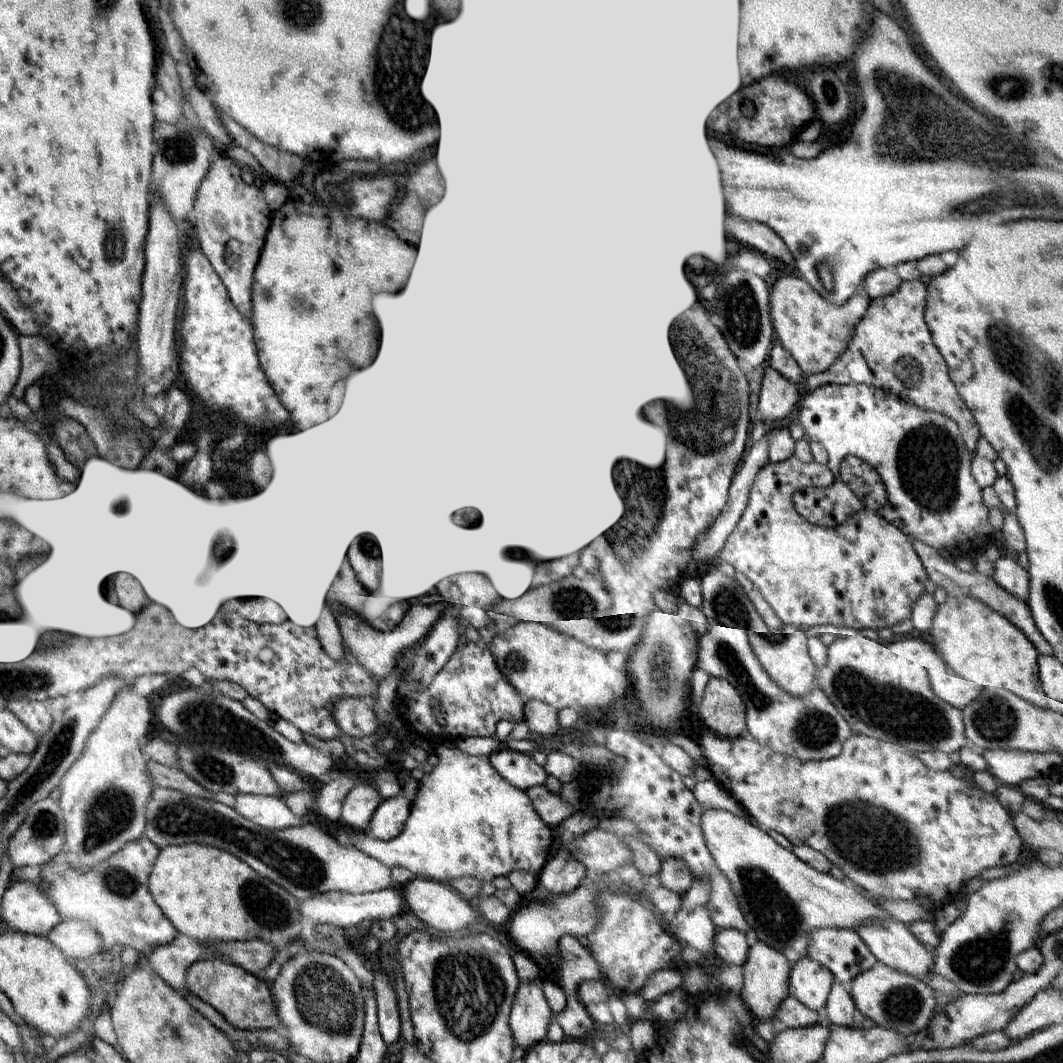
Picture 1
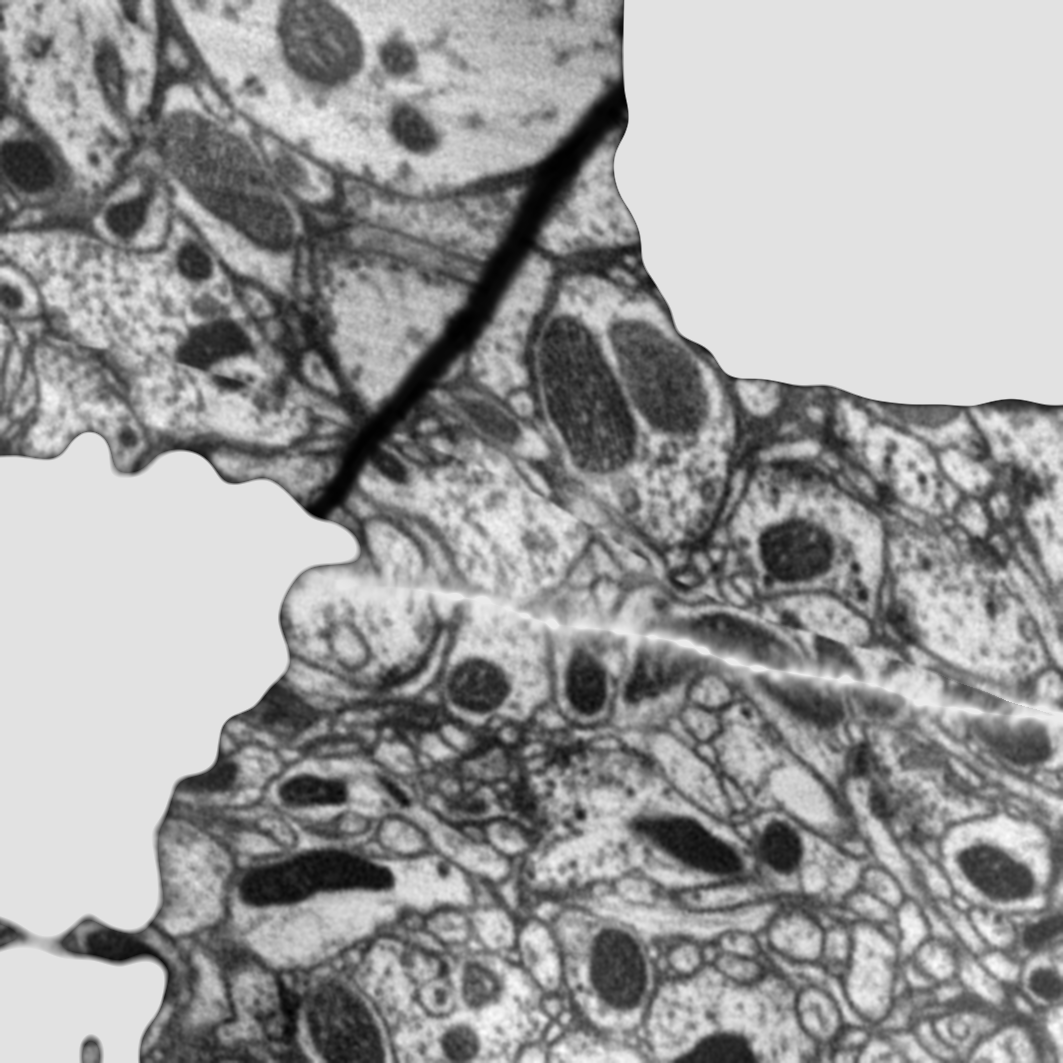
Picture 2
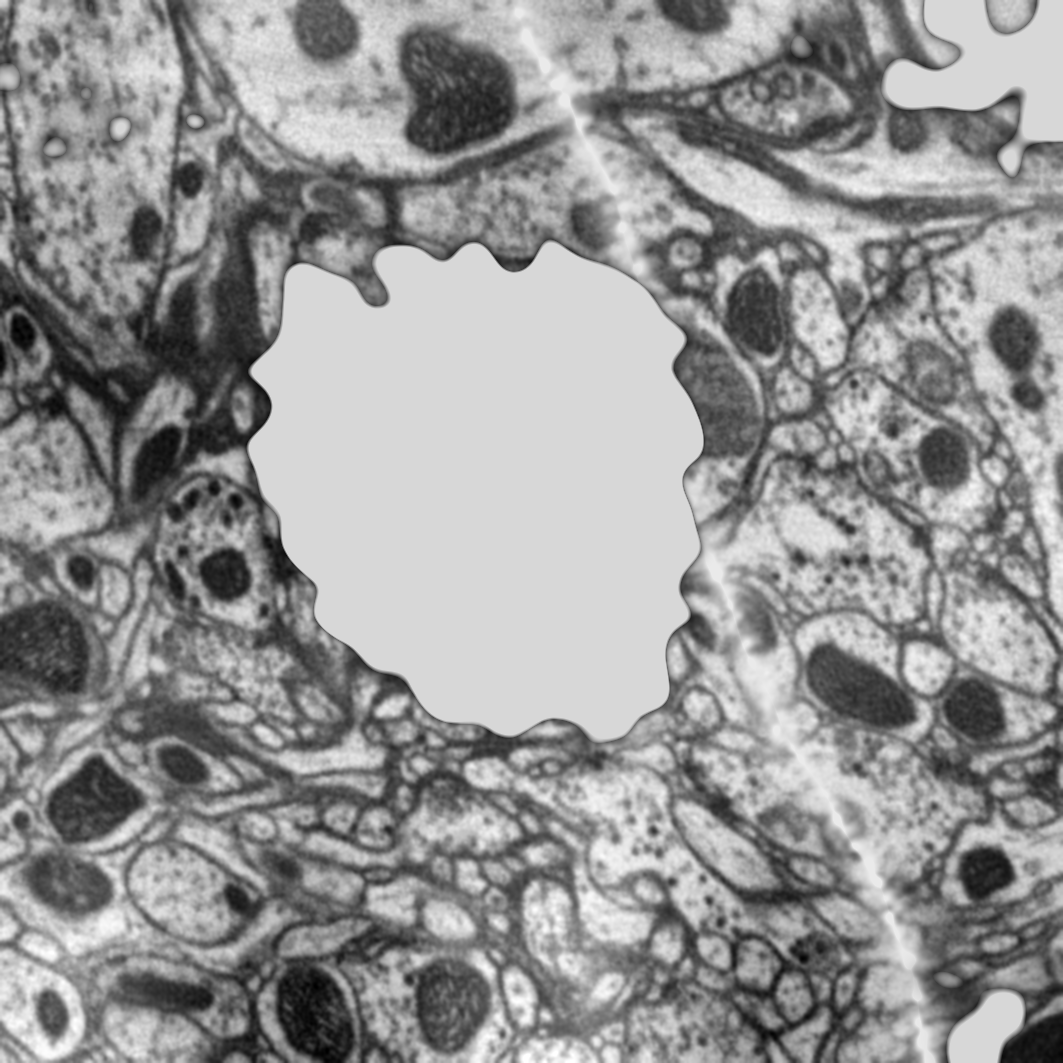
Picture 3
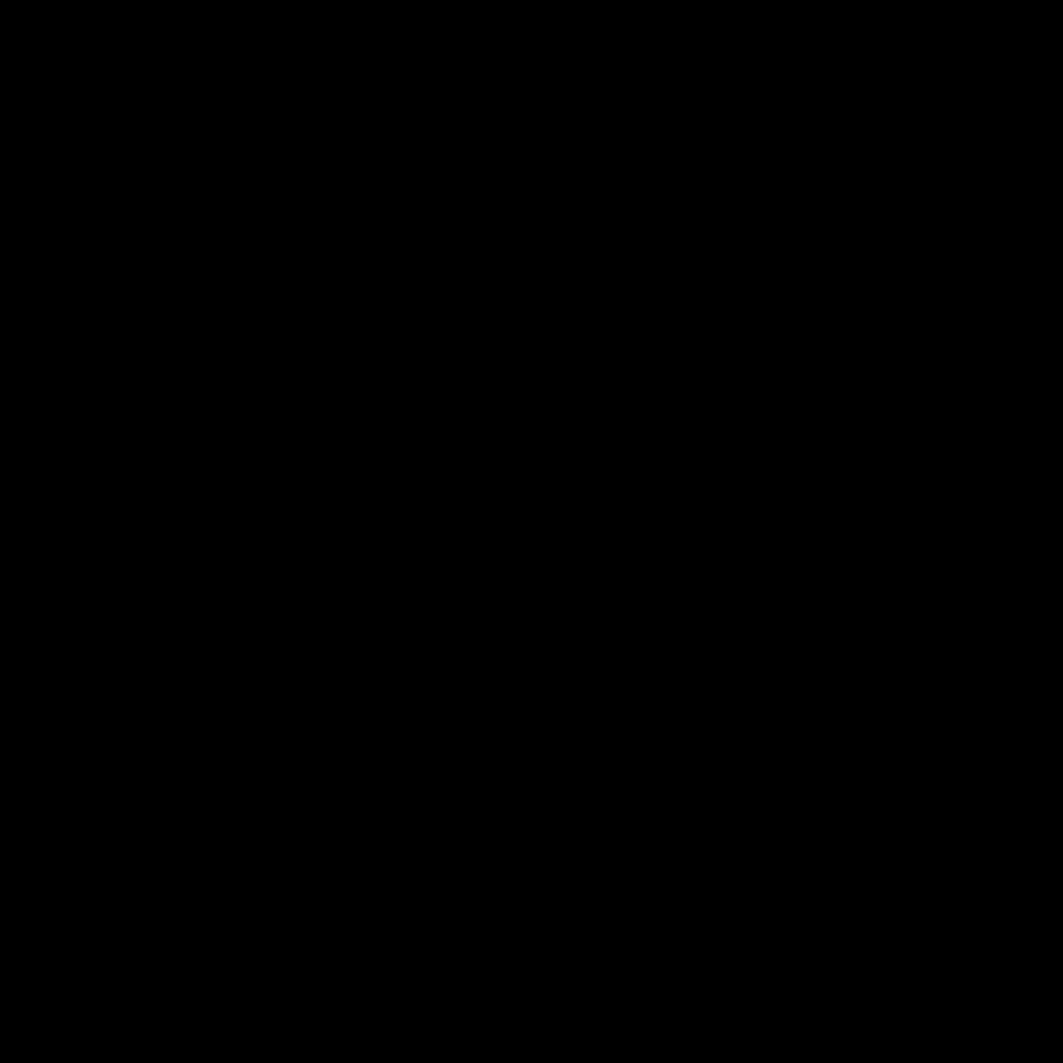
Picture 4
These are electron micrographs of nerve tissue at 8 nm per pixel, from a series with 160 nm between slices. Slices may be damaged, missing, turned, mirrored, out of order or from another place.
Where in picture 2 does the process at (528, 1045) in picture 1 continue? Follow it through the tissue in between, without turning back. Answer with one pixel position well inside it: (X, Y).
(538, 953)

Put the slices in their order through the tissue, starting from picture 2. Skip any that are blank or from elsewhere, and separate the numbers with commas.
2, 3, 1

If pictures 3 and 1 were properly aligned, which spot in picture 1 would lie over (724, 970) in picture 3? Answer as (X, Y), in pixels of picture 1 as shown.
(739, 965)

